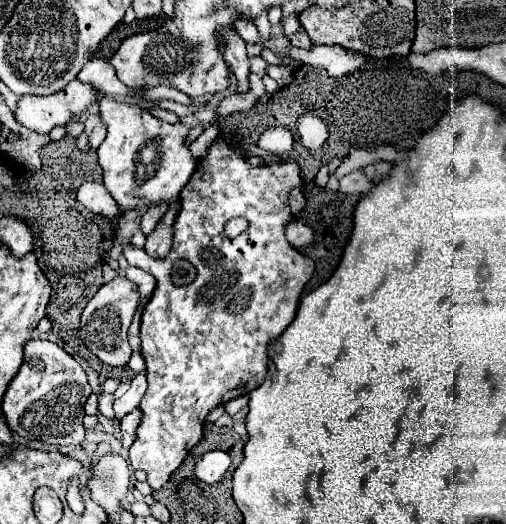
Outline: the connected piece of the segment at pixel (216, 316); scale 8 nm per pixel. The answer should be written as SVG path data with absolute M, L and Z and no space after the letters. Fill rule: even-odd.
M216 139L208 155L198 161L194 175L180 193L180 203L182 207L174 223L174 245L164 259L154 259L144 249L134 249L132 245L126 245L124 249L130 265L154 273L158 281L156 291L142 313L140 337L148 373L148 391L140 403L144 417L136 431L138 437L130 447L132 469L144 471L148 485L156 491L202 439L202 425L210 409L262 385L268 373L266 345L278 339L294 321L300 293L314 275L314 261L298 253L286 239L286 225L300 215L300 209L304 209L306 203L302 171L296 161L250 167L240 153L232 151L222 139ZM232 217L246 217L250 227L236 239L226 239L224 223ZM178 259L188 259L198 269L196 281L186 287L176 287L172 283L172 265Z

